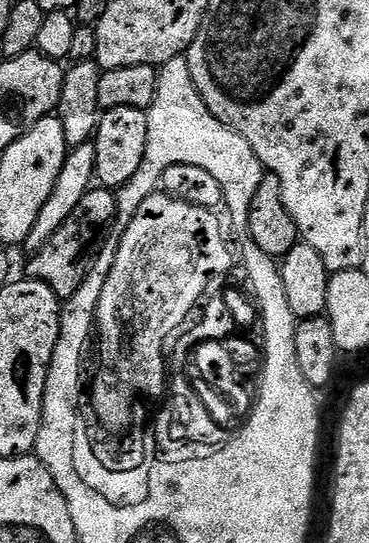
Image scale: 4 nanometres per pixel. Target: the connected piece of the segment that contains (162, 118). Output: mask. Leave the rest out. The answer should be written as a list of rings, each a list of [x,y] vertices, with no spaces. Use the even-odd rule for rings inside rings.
[[[187,58],[171,59],[169,63],[165,63],[159,68],[156,77],[156,96],[151,107],[147,108],[147,112],[148,144],[143,154],[142,165],[139,166],[139,170],[134,177],[124,187],[119,188],[116,193],[116,220],[113,223],[113,228],[115,231],[117,230],[116,233],[121,235],[127,231],[128,225],[130,225],[133,217],[137,215],[142,201],[146,200],[159,188],[161,175],[164,171],[170,166],[180,166],[182,164],[200,166],[210,173],[215,181],[218,181],[223,193],[223,206],[226,210],[228,209],[235,229],[240,233],[247,232],[248,217],[252,209],[254,193],[258,193],[258,185],[262,185],[266,168],[254,153],[254,149],[250,149],[246,137],[242,137],[234,129],[230,129],[225,123],[218,121],[218,117],[214,117],[214,113],[210,113],[206,101],[202,101],[202,97],[194,85]]]

